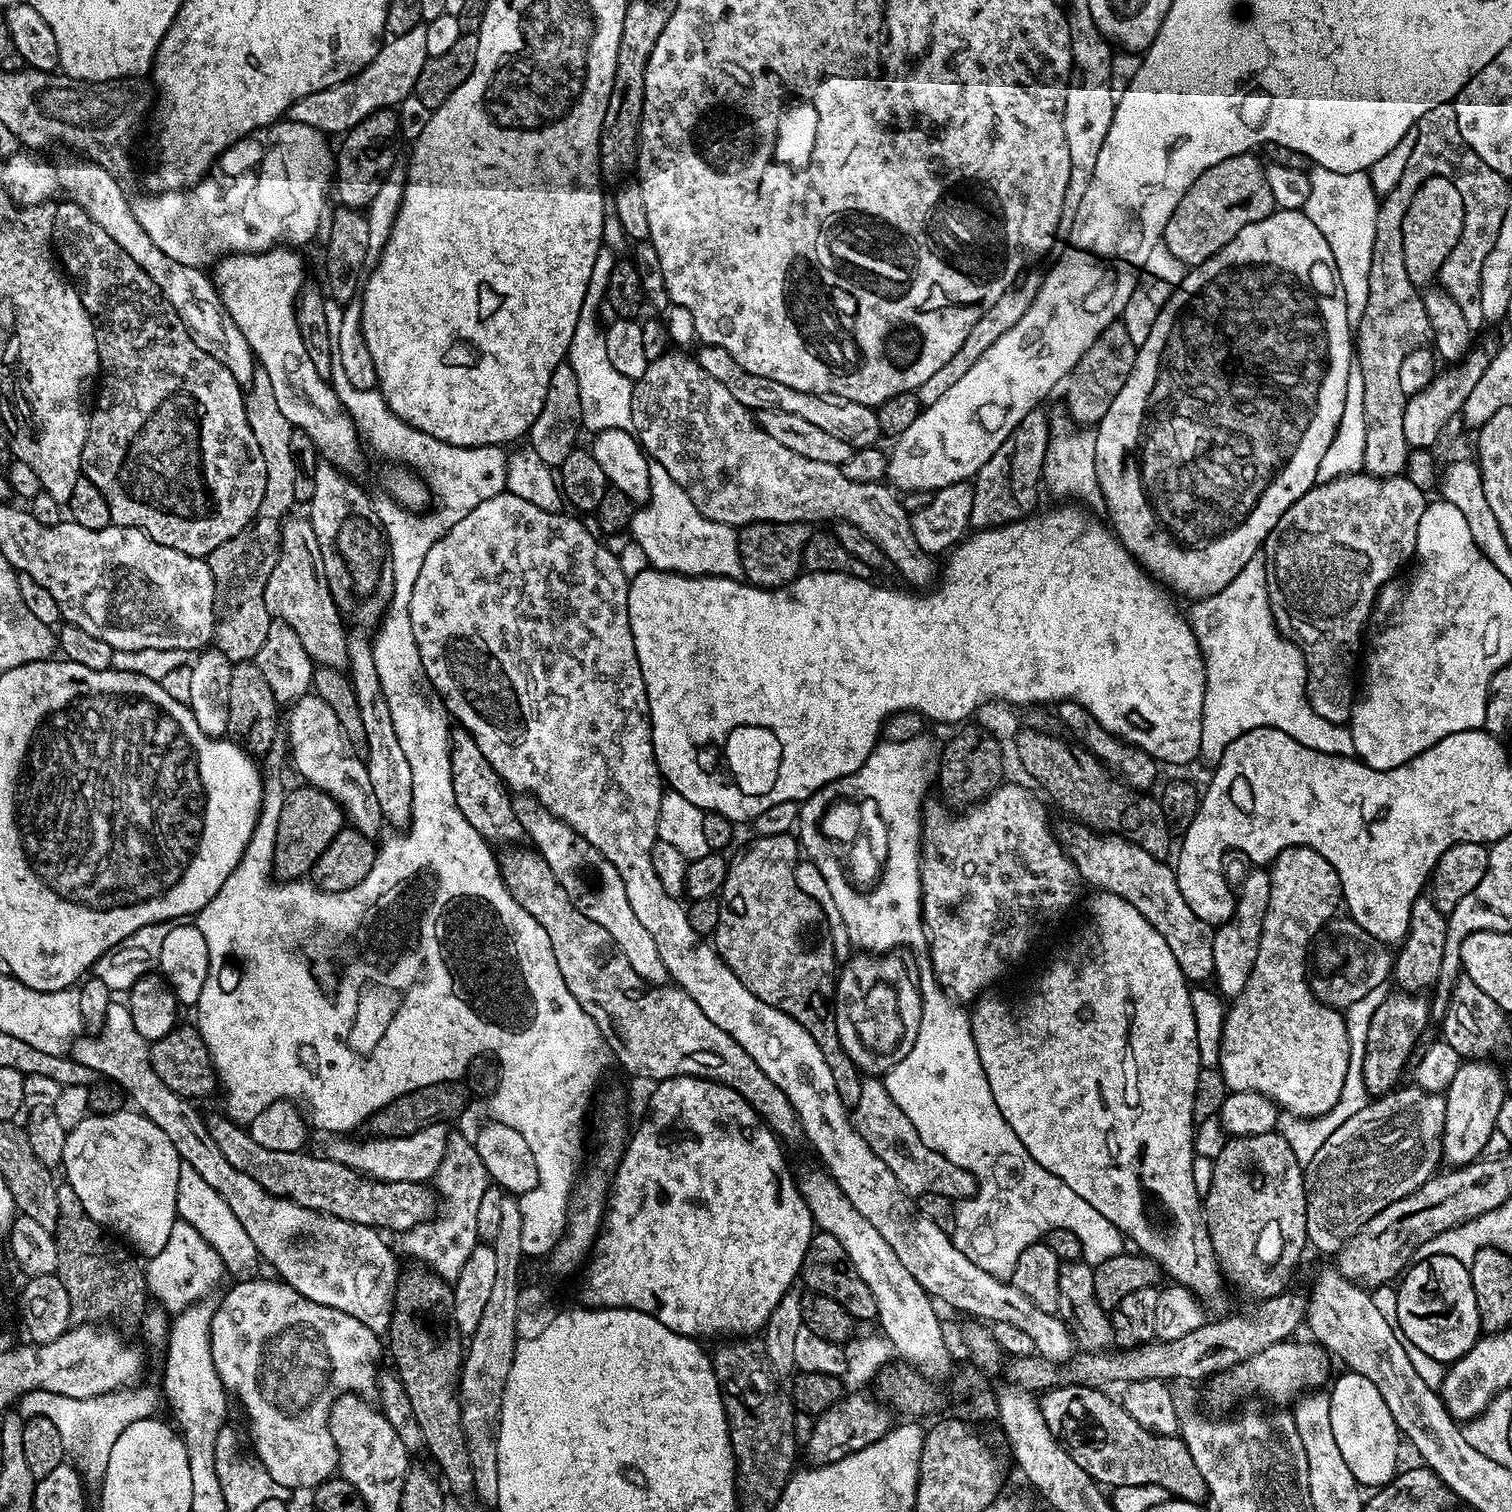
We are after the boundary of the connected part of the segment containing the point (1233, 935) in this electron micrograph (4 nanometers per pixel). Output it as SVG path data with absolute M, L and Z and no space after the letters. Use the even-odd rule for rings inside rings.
M1260 866L1251 870L1253 872L1245 878L1244 885L1238 888L1234 914L1225 924L1219 925L1213 934L1213 970L1217 984L1215 987L1224 998L1234 998L1242 994L1258 958L1258 942L1262 942L1262 926L1266 922L1266 910L1270 906L1273 877Z

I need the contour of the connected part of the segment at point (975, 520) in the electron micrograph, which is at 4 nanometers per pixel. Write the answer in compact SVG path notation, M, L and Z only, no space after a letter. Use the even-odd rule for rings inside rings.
M1037 410L1026 414L1022 422L990 454L990 462L977 470L972 489L974 490L974 510L971 527L976 530L999 528L1001 524L1010 524L1014 520L1023 520L1037 511L1036 503L1042 493L1044 479L1044 455L1048 449L1050 420Z

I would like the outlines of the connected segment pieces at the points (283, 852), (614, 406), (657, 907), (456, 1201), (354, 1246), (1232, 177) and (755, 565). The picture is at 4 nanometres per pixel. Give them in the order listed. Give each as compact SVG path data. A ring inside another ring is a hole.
M299 786L287 793L282 814L278 818L278 834L272 859L275 871L284 878L304 878L318 862L322 850L334 842L334 838L345 827L346 817L340 803L330 794L311 786Z
M602 250L594 262L594 274L590 274L590 286L586 290L586 298L582 302L582 310L578 314L578 326L574 326L574 338L568 347L567 363L572 365L574 374L578 378L578 394L580 395L580 418L585 429L592 428L596 432L604 432L608 428L617 428L632 432L632 386L633 381L627 380L614 365L610 363L610 357L606 354L605 329L600 318L600 301L604 299L604 291L610 278L610 270L616 264L617 257L611 251Z
M505 490L494 498L486 498L486 502L482 502L482 506L474 506L474 510L470 510L470 514L466 514L466 518L454 522L454 526L450 526L446 535L438 538L438 542L434 542L434 546L430 546L430 550L426 550L426 562L422 562L422 570L418 570L418 574L410 585L410 624L414 626L414 636L418 642L418 654L424 667L426 680L429 680L436 687L437 694L441 696L439 699L442 701L443 707L450 713L451 719L459 727L465 728L474 738L474 742L478 742L478 750L482 750L486 762L490 762L490 766L494 766L494 770L509 789L515 790L517 788L515 790L517 793L535 796L538 802L542 802L542 806L546 806L559 820L569 824L576 835L586 838L586 842L590 842L590 846L594 846L600 851L612 863L614 870L618 870L618 874L622 874L622 882L626 886L626 896L630 898L630 906L633 907L638 922L642 922L642 926L646 926L650 938L654 938L654 942L658 946L658 958L662 958L668 976L671 979L676 979L673 980L675 987L690 994L690 998L694 998L694 1002L698 1002L698 1006L702 1006L702 1014L706 1014L706 1018L710 1018L710 1022L714 1022L714 1026L726 1030L726 1034L730 1034L730 1038L734 1038L734 1042L738 1042L738 1046L742 1046L742 1050L746 1050L746 1054L750 1054L750 1058L754 1058L754 1062L758 1062L762 1074L766 1074L766 1078L770 1078L770 1082L774 1082L774 1086L778 1086L778 1090L782 1090L782 1094L786 1094L786 1098L790 1098L790 1104L794 1106L800 1119L800 1125L804 1130L803 1137L812 1143L813 1150L820 1155L821 1162L825 1164L821 1165L832 1177L833 1182L842 1190L842 1194L846 1194L846 1198L850 1198L854 1210L858 1210L858 1214L862 1214L862 1218L866 1218L866 1222L870 1222L870 1226L874 1226L874 1230L878 1230L878 1234L882 1234L882 1238L886 1238L890 1250L894 1250L894 1254L898 1254L902 1266L906 1266L906 1270L910 1270L910 1274L914 1274L914 1282L918 1282L918 1286L922 1286L933 1301L939 1302L941 1305L943 1305L942 1303L949 1304L950 1307L957 1308L960 1312L969 1312L972 1318L977 1321L991 1322L992 1324L1011 1322L1013 1326L1019 1326L1033 1340L1036 1352L1046 1360L1057 1362L1071 1360L1074 1355L1074 1341L1069 1325L1065 1324L1057 1313L1047 1312L1034 1306L1034 1302L1030 1302L1030 1298L1026 1298L1026 1294L1022 1294L1022 1290L1018 1290L1015 1284L1007 1280L999 1280L994 1274L982 1270L982 1266L970 1262L970 1258L966 1258L966 1254L962 1254L962 1250L958 1250L951 1235L938 1230L938 1226L934 1226L934 1222L930 1222L930 1218L926 1218L926 1214L922 1214L915 1199L905 1192L904 1187L898 1182L898 1178L894 1178L894 1174L890 1174L890 1166L886 1166L886 1162L882 1162L882 1158L878 1158L878 1154L874 1154L874 1150L870 1150L866 1138L862 1138L862 1134L858 1134L858 1130L852 1125L849 1109L842 1102L842 1098L838 1098L838 1086L834 1082L834 1074L822 1054L819 1039L810 1038L810 1027L805 1026L799 1019L791 1017L790 1014L762 1002L750 990L746 990L746 986L742 986L742 982L730 970L730 966L726 966L726 962L717 954L715 947L697 937L694 926L690 926L687 907L683 903L680 905L681 901L677 897L666 894L662 882L658 882L658 874L654 874L652 847L658 839L656 835L658 810L662 806L666 785L660 775L660 767L654 758L652 720L648 716L646 682L642 682L642 666L638 666L638 654L634 650L634 634L630 630L630 618L628 617L630 576L629 573L624 573L619 558L606 545L596 541L597 533L591 527L588 529L582 521L575 520L575 518L580 519L575 515L572 515L573 517L564 515L563 511L542 510L542 506L534 506L534 502L526 502L526 498L518 498L514 493Z
M471 1139L456 1140L453 1144L451 1141L434 1177L438 1211L423 1224L415 1224L410 1230L411 1234L401 1235L404 1236L400 1240L401 1246L440 1279L455 1282L458 1274L462 1274L462 1266L466 1266L466 1258L470 1258L476 1249L478 1205L482 1203L482 1194L486 1194L489 1186L490 1177L486 1166L482 1166L482 1158L478 1158L475 1143Z
M113 1002L111 1006L106 1010L106 1022L101 1032L95 1034L84 1034L79 1038L72 1041L70 1045L70 1055L72 1059L82 1062L82 1066L90 1066L90 1070L94 1070L97 1074L103 1074L104 1072L111 1083L124 1089L125 1093L129 1097L132 1096L136 1099L135 1107L139 1111L143 1112L145 1116L148 1116L153 1122L156 1123L160 1129L166 1134L166 1138L170 1138L170 1142L174 1142L174 1150L178 1150L181 1160L190 1162L190 1165L194 1166L195 1170L198 1170L198 1174L202 1176L208 1183L208 1186L212 1187L214 1191L221 1194L232 1208L236 1218L240 1221L242 1226L246 1228L247 1234L253 1239L254 1246L256 1247L259 1259L266 1265L272 1264L272 1268L277 1277L283 1280L285 1284L290 1285L294 1290L298 1290L298 1294L302 1294L306 1298L310 1298L310 1302L318 1302L322 1306L330 1306L334 1310L342 1310L342 1314L350 1314L350 1318L358 1318L358 1322L362 1322L364 1326L370 1326L370 1330L374 1330L378 1334L384 1334L392 1327L392 1314L396 1306L396 1289L398 1287L398 1281L401 1279L402 1272L396 1265L396 1256L392 1253L392 1248L383 1240L381 1233L377 1231L371 1224L351 1224L349 1220L343 1220L337 1216L331 1216L329 1212L315 1212L314 1210L302 1206L301 1204L295 1204L293 1200L286 1200L283 1196L276 1196L273 1192L266 1191L261 1184L254 1182L254 1178L250 1178L250 1174L242 1174L238 1170L234 1170L234 1166L230 1166L230 1162L226 1162L226 1158L222 1154L222 1150L218 1148L218 1142L214 1140L208 1129L208 1121L205 1113L200 1113L197 1106L191 1099L180 1096L174 1090L170 1089L165 1082L162 1082L161 1078L158 1078L158 1073L154 1070L154 1066L151 1065L151 1050L149 1041L142 1038L142 1034L138 1034L138 1026L134 1026L134 1018L130 1014L127 1003Z
M1252 154L1243 156L1231 156L1226 158L1223 164L1217 166L1212 172L1204 172L1197 178L1190 190L1178 202L1170 222L1166 222L1166 230L1162 237L1162 243L1174 254L1174 258L1180 260L1181 265L1195 266L1206 262L1222 246L1226 246L1232 240L1234 234L1238 234L1241 224L1247 224L1250 220L1260 220L1268 216L1274 210L1271 201L1272 195L1268 189L1268 183L1264 177L1265 165L1259 164ZM1216 176L1216 185L1211 188L1212 178ZM1208 199L1220 207L1220 216L1224 220L1233 220L1233 224L1219 224L1208 217Z
M803 520L794 522L754 522L738 532L738 554L744 571L743 579L757 588L782 588L801 575L804 547L813 529Z

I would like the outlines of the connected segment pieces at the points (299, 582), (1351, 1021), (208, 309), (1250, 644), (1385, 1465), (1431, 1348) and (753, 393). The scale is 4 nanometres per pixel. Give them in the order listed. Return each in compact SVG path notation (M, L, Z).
M289 515L280 526L280 557L266 582L266 610L272 617L284 620L286 626L298 634L313 665L344 670L348 668L350 635L344 630L345 617L334 602L328 579L318 563L320 551L312 521L296 515Z
M1388 984L1376 986L1370 990L1365 997L1352 1003L1348 1009L1345 1009L1344 1017L1347 1026L1348 1045L1350 1046L1350 1058L1347 1060L1347 1070L1345 1081L1342 1084L1342 1094L1339 1095L1338 1102L1324 1116L1320 1117L1296 1117L1292 1112L1281 1111L1277 1115L1275 1129L1281 1136L1290 1143L1290 1148L1294 1150L1295 1158L1301 1164L1307 1164L1312 1160L1314 1154L1321 1149L1330 1136L1342 1126L1343 1122L1352 1118L1359 1110L1365 1108L1370 1102L1370 1093L1365 1088L1365 1076L1362 1065L1365 1061L1366 1037L1369 1033L1370 1019L1374 1016L1374 1011L1384 1002L1390 993Z
M82 158L73 161L73 164L59 165L61 189L76 193L75 203L86 210L86 214L90 214L90 218L98 222L98 226L102 226L102 230L106 230L106 234L110 234L110 238L114 238L114 242L118 242L118 246L122 246L122 250L126 250L126 254L130 254L130 258L134 258L134 262L138 262L138 266L142 266L142 270L150 274L150 278L154 278L154 286L158 286L166 302L174 306L178 318L182 318L194 342L198 342L198 346L206 350L210 358L226 366L226 370L234 374L238 383L248 386L252 375L258 372L256 357L252 355L250 342L246 342L242 330L238 330L234 318L230 318L230 314L224 309L209 273L202 268L182 266L182 262L174 262L174 258L170 258L162 250L158 250L154 242L150 242L150 234L146 234L146 230L138 226L129 197L124 197L124 192L120 189L121 181L117 177L111 176L104 168L91 161Z
M1257 554L1234 574L1234 579L1222 586L1218 594L1206 596L1195 601L1192 609L1187 609L1188 625L1196 635L1200 652L1204 656L1206 670L1206 694L1202 706L1202 746L1199 759L1205 760L1209 766L1219 764L1226 746L1242 734L1259 728L1277 728L1290 738L1302 742L1302 746L1310 746L1310 750L1318 750L1322 754L1335 756L1356 756L1356 747L1351 727L1335 724L1322 714L1318 714L1309 705L1306 682L1308 667L1300 649L1288 641L1276 628L1276 619L1272 617L1272 603L1268 600L1268 575L1263 555Z
M1351 1370L1342 1374L1329 1391L1330 1426L1333 1427L1338 1450L1361 1487L1382 1488L1397 1473L1402 1437L1374 1382Z
M1436 1256L1412 1264L1403 1273L1396 1294L1397 1318L1394 1324L1399 1335L1407 1343L1418 1346L1422 1354L1430 1354L1430 1358L1438 1363L1448 1366L1454 1360L1461 1360L1480 1339L1482 1329L1472 1274L1469 1265L1453 1256Z
M704 344L698 353L698 359L702 370L710 374L710 378L718 378L718 382L726 385L749 410L763 410L766 412L785 412L786 414L798 414L798 418L806 418L813 426L819 426L834 438L842 438L842 442L849 444L852 449L873 447L881 439L880 417L875 407L862 402L850 402L841 396L819 396L813 392L799 392L790 386L784 386L782 382L774 382L770 378L762 378L742 370L738 362L726 350L722 350L713 344Z

